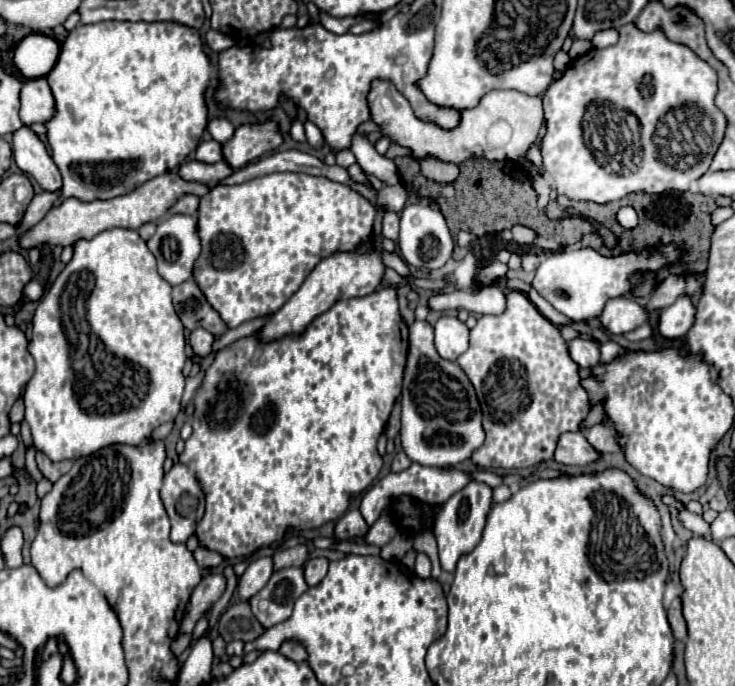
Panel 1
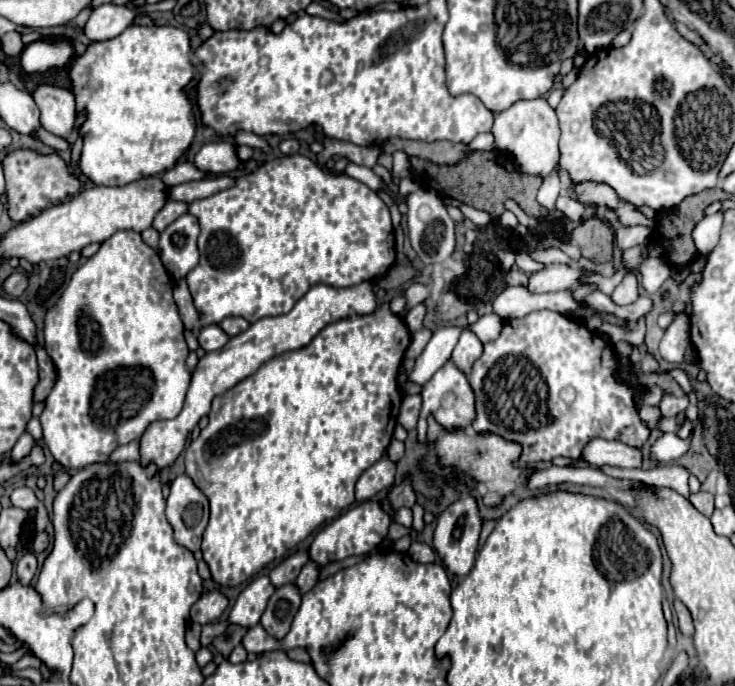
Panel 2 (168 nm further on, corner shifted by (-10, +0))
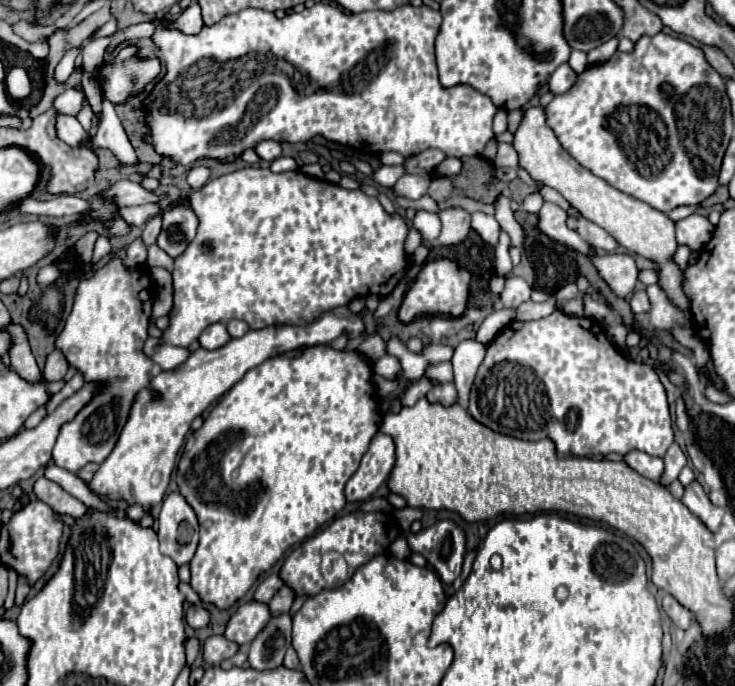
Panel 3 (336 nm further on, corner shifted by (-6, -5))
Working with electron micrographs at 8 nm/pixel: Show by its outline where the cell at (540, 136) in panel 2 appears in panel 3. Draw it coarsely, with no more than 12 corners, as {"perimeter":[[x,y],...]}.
{"perimeter":[[542,106],[524,108],[512,146],[532,180],[558,190],[626,250],[660,266],[688,310],[670,260],[674,222],[612,188],[560,146]]}

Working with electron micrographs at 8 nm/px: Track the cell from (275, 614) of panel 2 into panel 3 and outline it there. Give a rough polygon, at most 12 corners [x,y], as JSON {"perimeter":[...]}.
{"perimeter":[[290,612],[272,616],[248,646],[254,670],[282,666]]}

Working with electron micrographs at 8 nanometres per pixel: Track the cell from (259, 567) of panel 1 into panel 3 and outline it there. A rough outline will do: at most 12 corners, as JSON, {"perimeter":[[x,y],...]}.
{"perimeter":[[248,600],[232,614],[224,636],[246,646],[266,626],[266,604]]}

